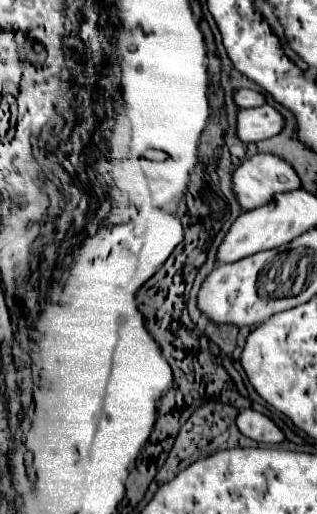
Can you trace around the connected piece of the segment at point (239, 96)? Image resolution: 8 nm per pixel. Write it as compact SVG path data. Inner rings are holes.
M236 89L232 99L238 107L260 107L264 103L264 95L252 89Z

